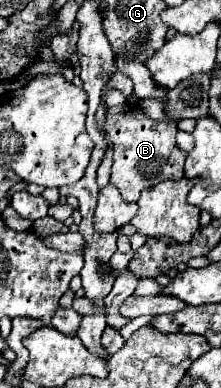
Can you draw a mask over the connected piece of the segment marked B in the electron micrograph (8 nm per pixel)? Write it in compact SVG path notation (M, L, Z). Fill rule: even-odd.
M119 104L107 108L105 134L113 144L111 184L119 188L125 202L137 202L143 188L163 180L181 180L185 152L177 148L177 122L151 120L137 104Z

